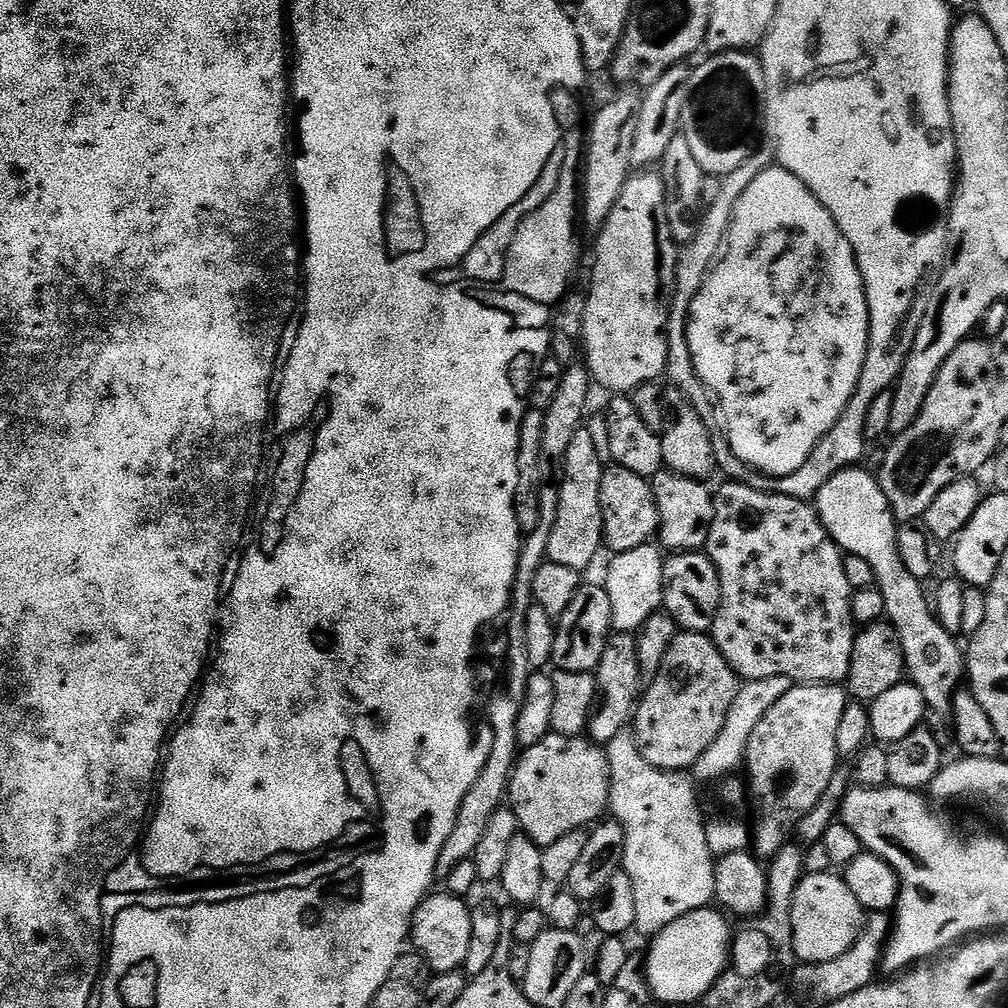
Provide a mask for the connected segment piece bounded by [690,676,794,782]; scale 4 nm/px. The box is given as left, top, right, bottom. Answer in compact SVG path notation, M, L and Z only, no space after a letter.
M781 676L778 678L758 678L741 683L736 689L734 706L730 706L730 714L726 714L726 722L722 722L722 730L718 730L718 738L714 742L710 742L708 749L692 765L691 775L697 781L716 780L715 782L731 777L735 773L732 771L739 764L741 767L742 758L748 755L750 734L754 734L758 722L762 722L762 718L766 718L770 706L774 706L774 702L778 702L778 698L782 698L782 694L786 694L792 687L794 687L793 680Z

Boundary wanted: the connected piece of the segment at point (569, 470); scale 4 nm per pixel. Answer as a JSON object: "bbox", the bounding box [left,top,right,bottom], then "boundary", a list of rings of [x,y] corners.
{"bbox":[548,426,605,573],"boundary":[[[581,426],[570,446],[566,450],[564,463],[564,480],[560,484],[558,498],[558,518],[554,518],[554,530],[550,534],[548,560],[558,566],[573,568],[575,572],[583,573],[596,560],[596,555],[602,552],[604,543],[604,523],[602,522],[602,474],[605,461],[600,461],[602,448],[596,445],[596,440],[587,432],[587,427]]]}

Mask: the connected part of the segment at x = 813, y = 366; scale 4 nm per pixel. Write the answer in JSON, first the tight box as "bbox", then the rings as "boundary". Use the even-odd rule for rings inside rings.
{"bbox":[688,166,868,476],"boundary":[[[779,166],[765,168],[738,198],[736,209],[732,212],[732,222],[728,226],[726,247],[702,282],[690,306],[688,345],[698,378],[718,405],[730,450],[743,464],[757,472],[765,472],[767,476],[789,476],[796,472],[800,466],[805,465],[814,446],[818,446],[818,442],[834,426],[834,422],[838,422],[842,410],[846,410],[846,402],[850,402],[858,386],[858,378],[864,372],[864,359],[868,353],[868,299],[864,279],[858,270],[854,250],[842,230],[838,230],[830,210],[826,210],[826,206],[818,202],[815,194],[794,173]]]}

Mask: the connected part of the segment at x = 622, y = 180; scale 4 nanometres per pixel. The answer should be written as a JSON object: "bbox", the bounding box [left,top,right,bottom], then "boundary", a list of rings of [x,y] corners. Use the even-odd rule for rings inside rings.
{"bbox":[582,90,642,230],"boundary":[[[620,90],[609,104],[604,104],[596,112],[596,117],[591,117],[590,127],[586,132],[586,151],[582,156],[582,224],[593,230],[604,227],[606,218],[610,218],[610,210],[614,210],[614,202],[622,194],[630,173],[633,171],[632,151],[634,150],[634,126],[636,115],[640,109],[642,96],[636,90]]]}

